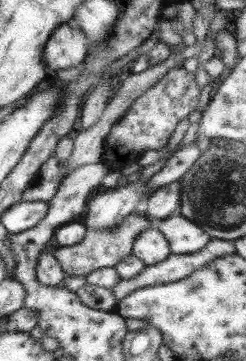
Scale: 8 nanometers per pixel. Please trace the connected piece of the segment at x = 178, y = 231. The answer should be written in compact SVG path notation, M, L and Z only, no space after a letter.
M179 213L157 221L155 228L164 236L174 255L196 253L209 242L207 233Z

